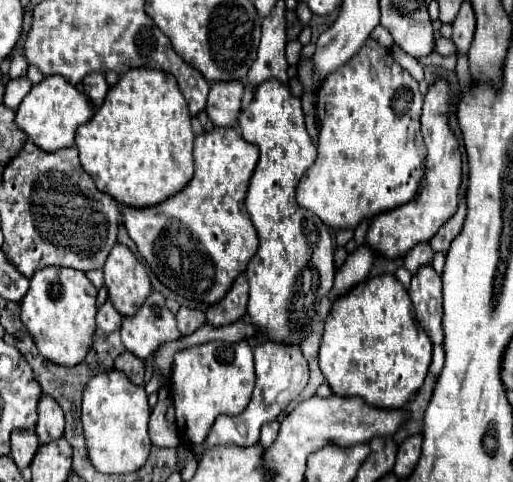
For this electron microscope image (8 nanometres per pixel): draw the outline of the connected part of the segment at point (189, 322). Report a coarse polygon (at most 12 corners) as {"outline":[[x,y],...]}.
{"outline":[[188,306],[176,314],[182,336],[206,322],[206,314]]}

